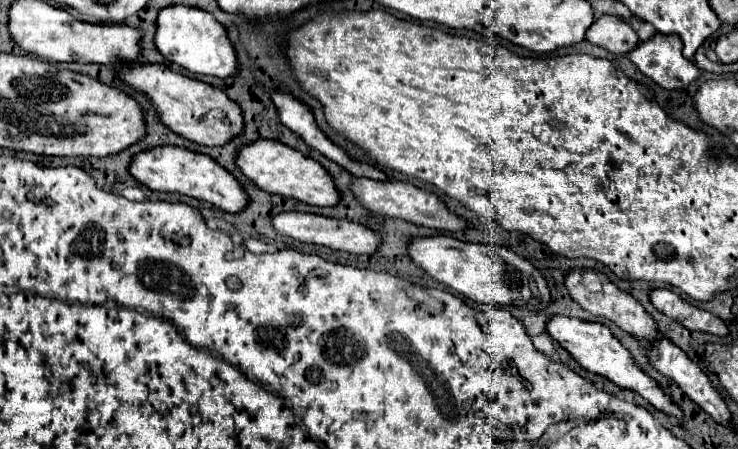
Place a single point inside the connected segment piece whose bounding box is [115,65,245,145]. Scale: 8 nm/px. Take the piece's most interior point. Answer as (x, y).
(193, 109)

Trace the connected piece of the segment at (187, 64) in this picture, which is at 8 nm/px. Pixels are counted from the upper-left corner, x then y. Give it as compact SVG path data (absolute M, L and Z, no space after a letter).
M173 5L173 7L161 9L157 19L155 45L171 63L177 63L179 67L191 73L213 75L221 79L239 75L239 61L235 55L235 47L227 37L225 25L219 23L211 13L199 7Z

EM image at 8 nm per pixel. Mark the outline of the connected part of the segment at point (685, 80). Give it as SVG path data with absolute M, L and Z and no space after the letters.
M657 33L629 53L629 59L641 73L651 77L663 89L685 89L695 81L701 69L683 57L683 43L677 35Z

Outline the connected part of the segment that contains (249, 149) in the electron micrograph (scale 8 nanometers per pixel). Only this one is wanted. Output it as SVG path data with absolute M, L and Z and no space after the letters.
M255 141L251 145L245 145L239 153L237 167L267 193L295 197L303 203L319 205L319 207L335 207L341 201L339 191L335 187L335 179L325 171L325 167L321 163L317 163L315 159L305 157L303 153L291 149L283 143Z

